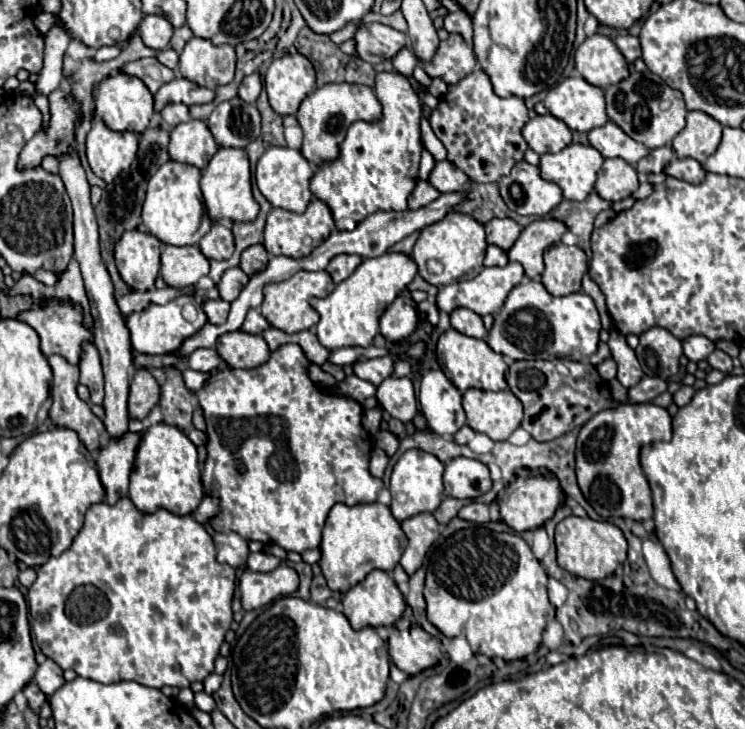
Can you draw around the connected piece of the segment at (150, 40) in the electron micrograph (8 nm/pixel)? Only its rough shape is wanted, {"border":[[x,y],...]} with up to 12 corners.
{"border":[[144,16],[140,36],[148,48],[164,50],[172,24],[164,16]]}

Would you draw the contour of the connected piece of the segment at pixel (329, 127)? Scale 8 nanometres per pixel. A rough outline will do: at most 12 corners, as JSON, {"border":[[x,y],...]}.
{"border":[[324,84],[296,114],[302,156],[336,160],[352,122],[380,120],[362,84]]}

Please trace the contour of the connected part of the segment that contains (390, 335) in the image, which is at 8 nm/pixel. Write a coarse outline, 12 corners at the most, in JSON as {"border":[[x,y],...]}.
{"border":[[398,296],[380,316],[380,334],[396,344],[416,330],[414,304]]}

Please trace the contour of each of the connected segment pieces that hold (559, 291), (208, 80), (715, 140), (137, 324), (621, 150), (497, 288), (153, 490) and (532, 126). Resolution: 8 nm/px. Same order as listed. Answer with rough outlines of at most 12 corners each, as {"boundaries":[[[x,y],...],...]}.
{"boundaries":[[[558,242],[544,252],[542,284],[552,296],[580,292],[588,260]],[[192,38],[180,74],[204,88],[234,80],[230,44]],[[688,112],[672,140],[678,158],[706,162],[722,140],[722,124]],[[178,296],[150,304],[126,318],[132,348],[164,356],[180,348],[204,324],[198,306],[194,322],[182,306],[196,304]],[[614,122],[590,130],[588,140],[604,158],[632,166],[648,154]],[[518,262],[482,268],[472,280],[442,286],[440,312],[496,314],[524,278]],[[150,426],[130,476],[144,514],[188,516],[204,490],[196,446],[176,426]],[[552,114],[532,118],[522,136],[536,154],[560,152],[570,128]]]}

